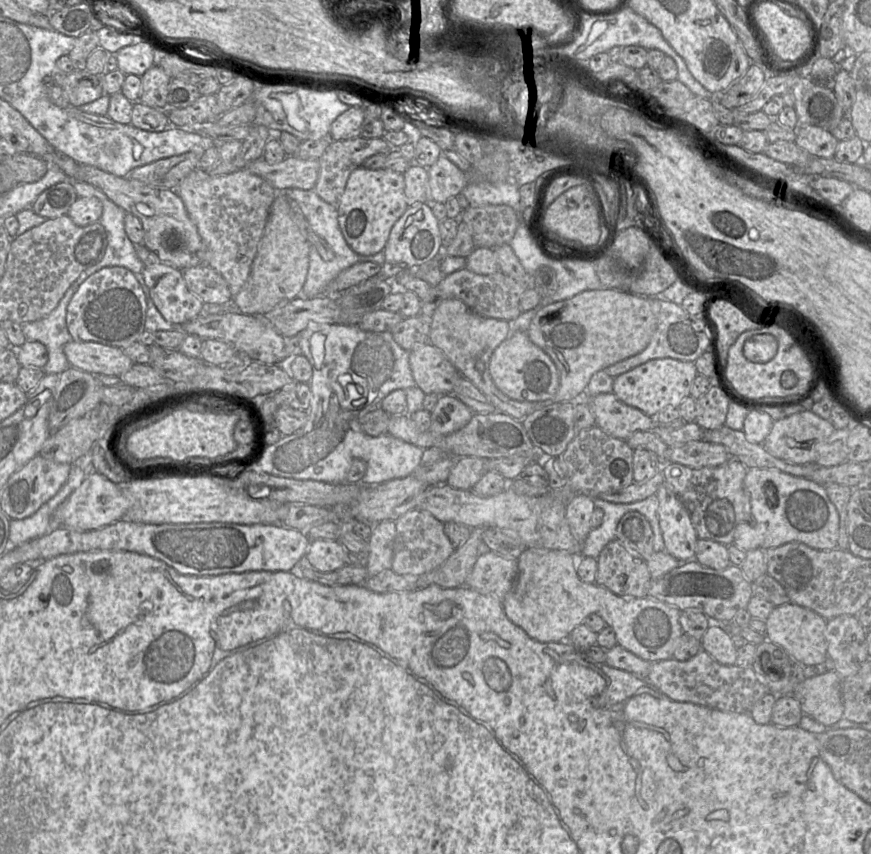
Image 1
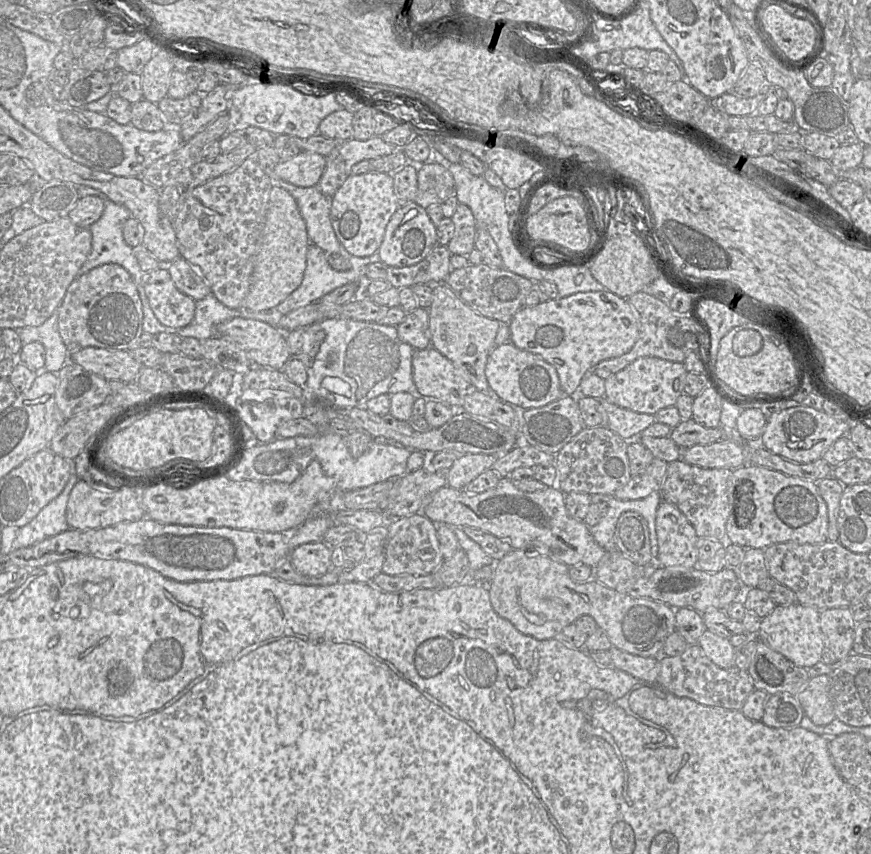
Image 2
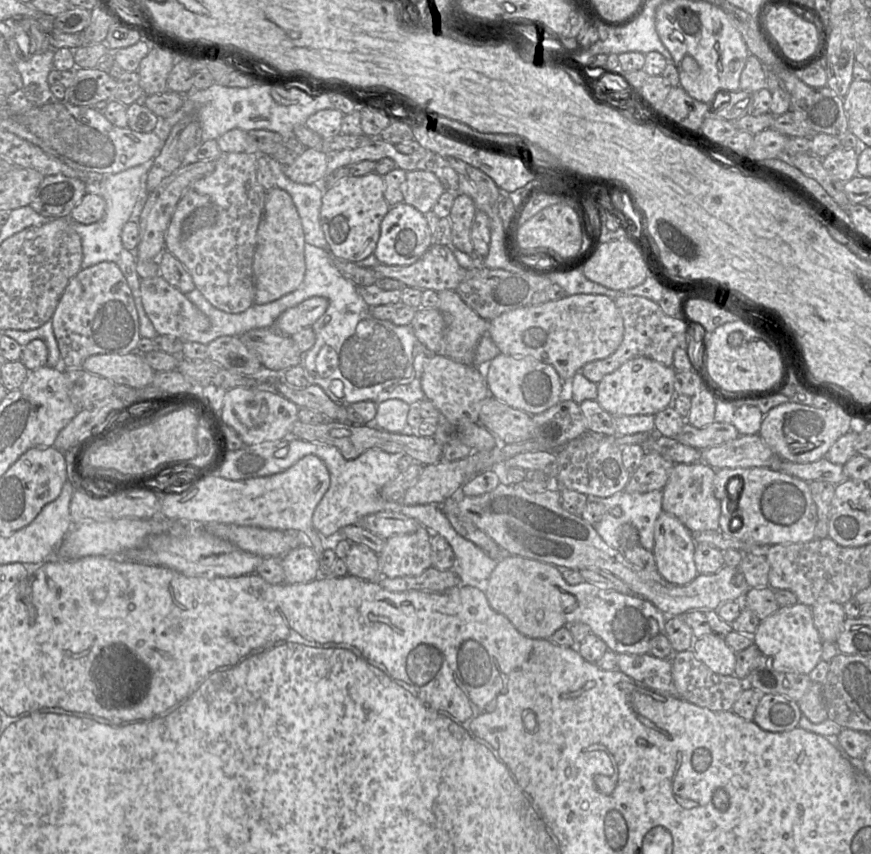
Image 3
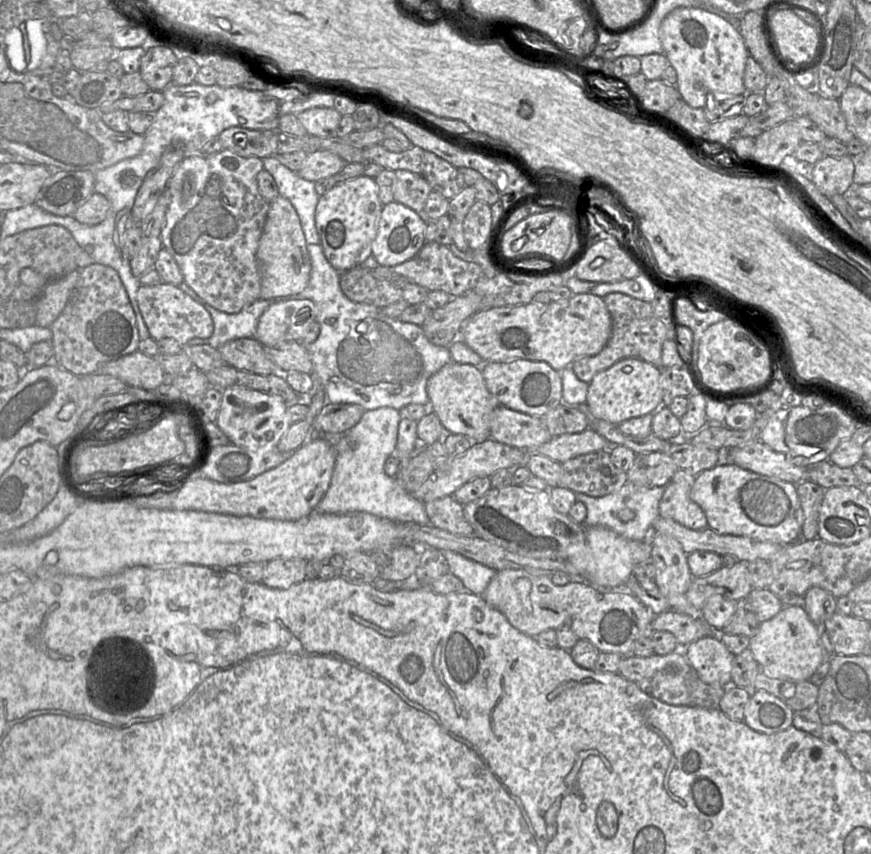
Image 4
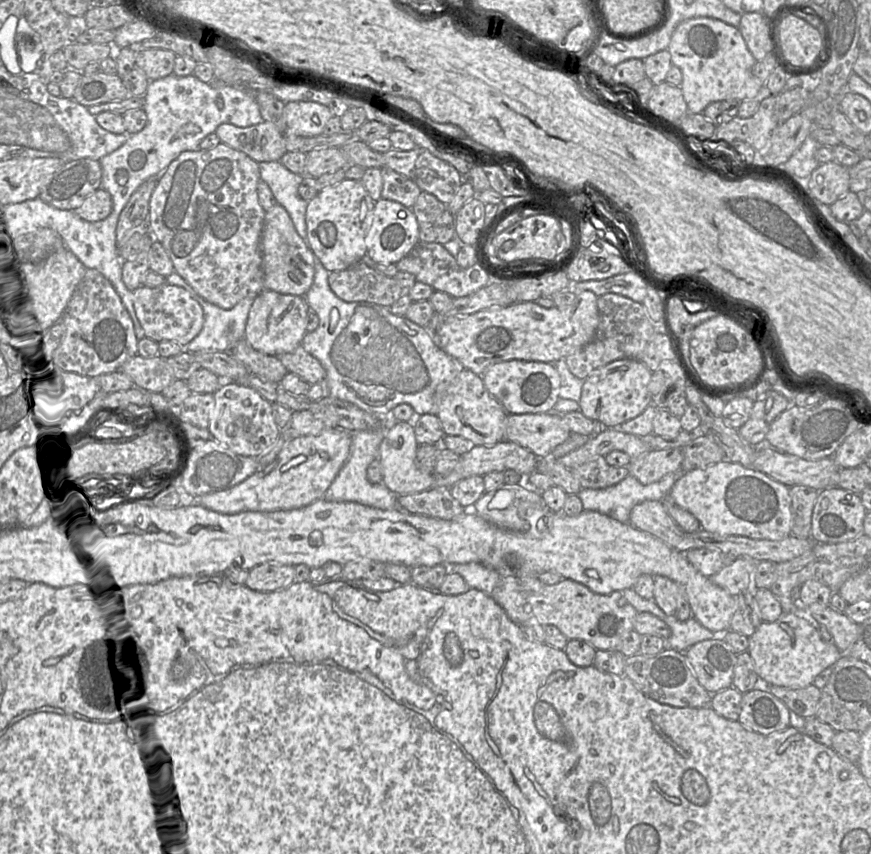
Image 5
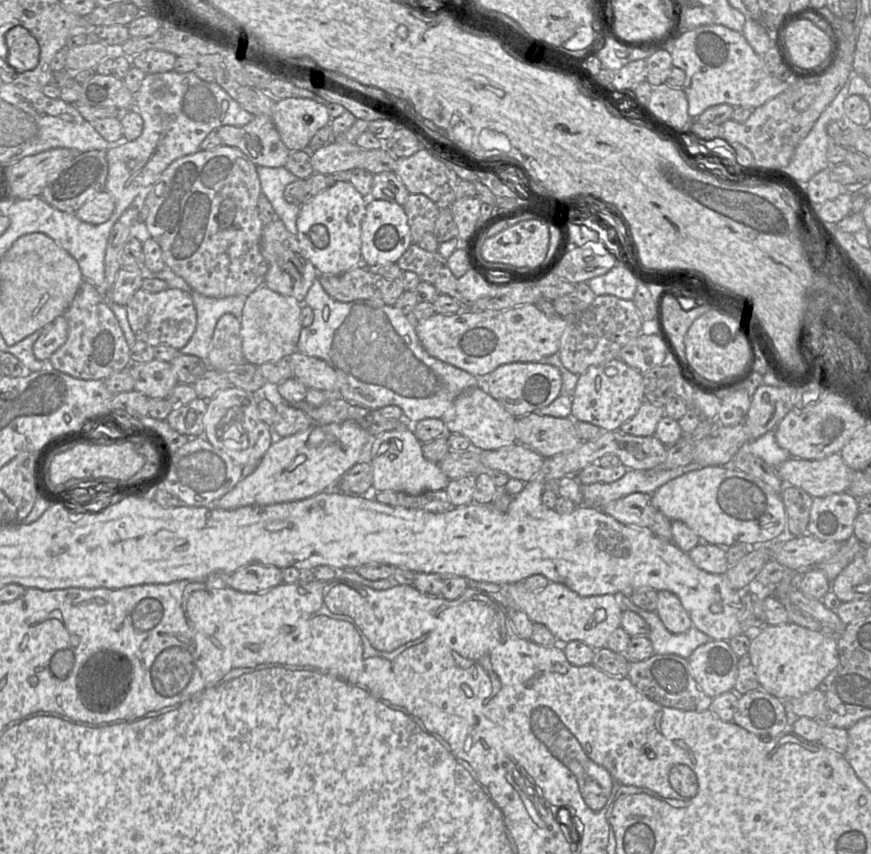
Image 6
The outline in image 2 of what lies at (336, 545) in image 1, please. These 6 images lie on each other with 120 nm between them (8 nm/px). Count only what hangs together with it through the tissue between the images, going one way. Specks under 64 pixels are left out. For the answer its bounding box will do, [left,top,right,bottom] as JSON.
[289,541,332,577]

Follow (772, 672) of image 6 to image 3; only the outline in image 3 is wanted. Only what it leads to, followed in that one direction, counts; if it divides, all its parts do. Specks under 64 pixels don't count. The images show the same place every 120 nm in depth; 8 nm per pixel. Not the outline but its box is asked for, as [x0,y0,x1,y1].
[753,602,823,674]

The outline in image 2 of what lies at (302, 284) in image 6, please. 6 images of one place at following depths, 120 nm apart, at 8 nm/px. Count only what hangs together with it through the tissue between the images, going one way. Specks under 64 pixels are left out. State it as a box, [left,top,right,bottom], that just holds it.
[242,184,309,311]

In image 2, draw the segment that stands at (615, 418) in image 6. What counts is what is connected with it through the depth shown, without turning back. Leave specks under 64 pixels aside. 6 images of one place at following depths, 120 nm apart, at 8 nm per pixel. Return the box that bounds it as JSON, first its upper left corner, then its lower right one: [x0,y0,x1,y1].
[604,357,687,415]

